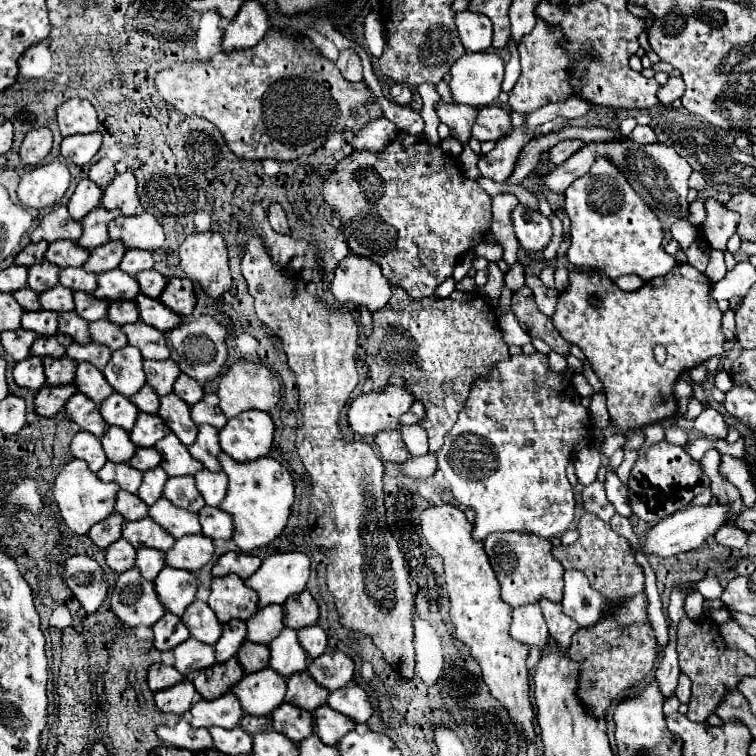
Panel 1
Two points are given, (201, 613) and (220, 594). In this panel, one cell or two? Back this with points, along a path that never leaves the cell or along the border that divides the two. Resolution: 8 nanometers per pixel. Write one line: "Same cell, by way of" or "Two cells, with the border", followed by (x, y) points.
Two cells, with the border (207, 602), (209, 608), (217, 615), (217, 620), (223, 625)

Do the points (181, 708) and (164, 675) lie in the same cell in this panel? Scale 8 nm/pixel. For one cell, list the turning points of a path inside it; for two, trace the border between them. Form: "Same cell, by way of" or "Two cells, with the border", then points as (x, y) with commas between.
Two cells, with the border (154, 693), (158, 692), (159, 690), (170, 688), (171, 686), (178, 684), (179, 682), (181, 682), (181, 680), (184, 680), (185, 678)

